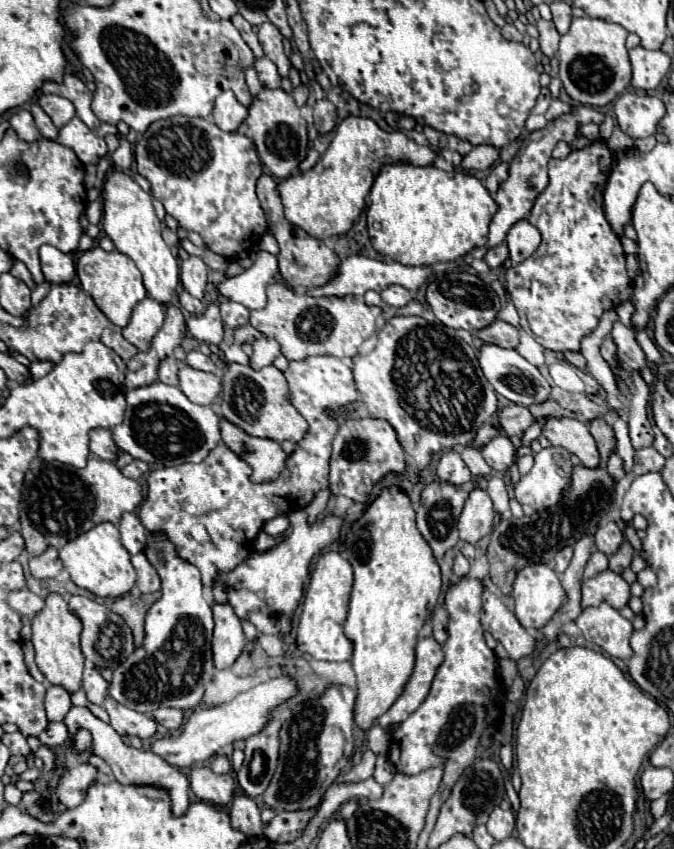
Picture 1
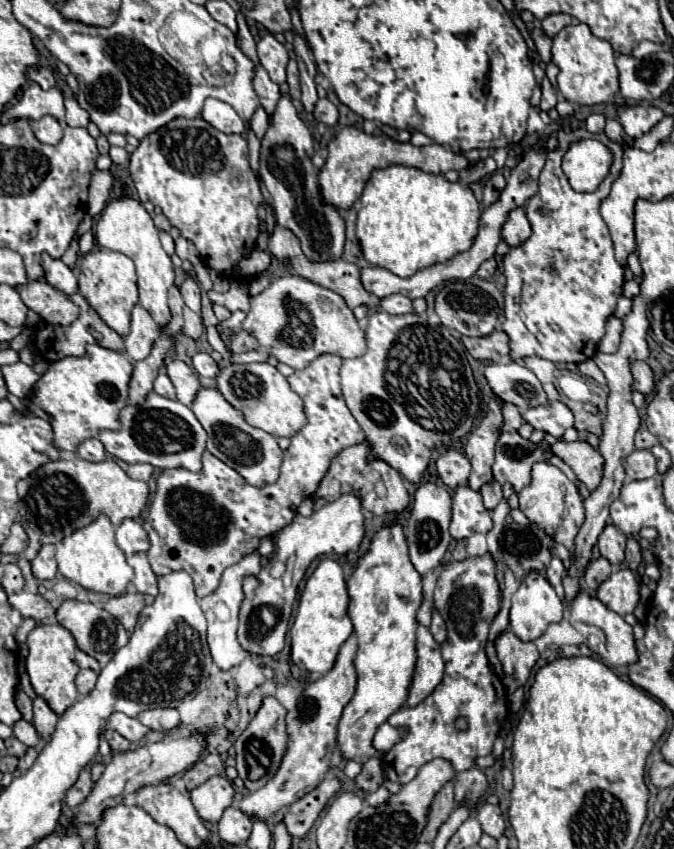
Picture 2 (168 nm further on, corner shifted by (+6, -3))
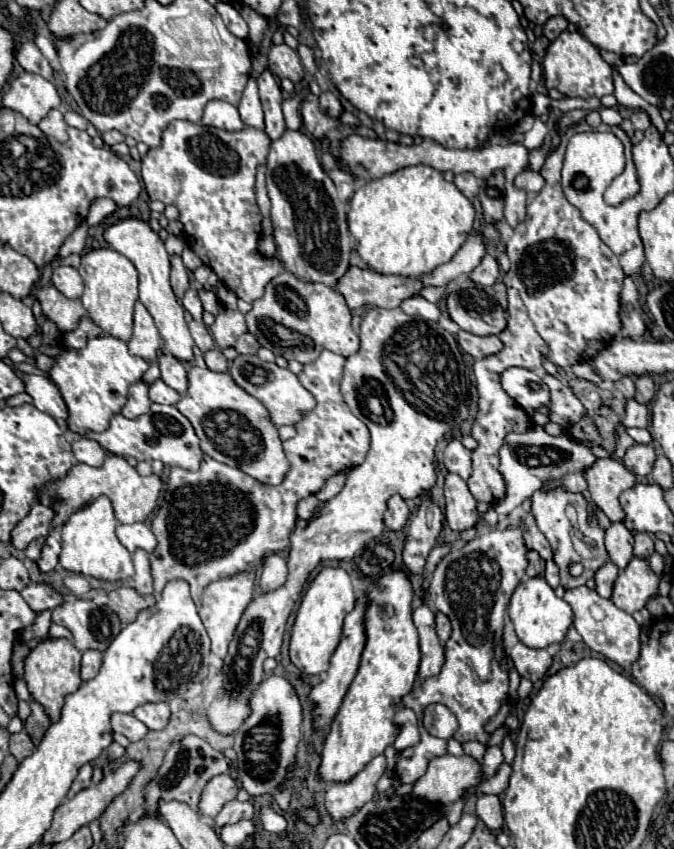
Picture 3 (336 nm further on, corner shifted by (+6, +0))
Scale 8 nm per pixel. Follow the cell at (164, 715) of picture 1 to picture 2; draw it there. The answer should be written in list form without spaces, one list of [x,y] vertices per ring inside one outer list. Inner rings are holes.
[[[151,709],[151,711],[143,711],[143,713],[137,715],[137,719],[143,725],[147,725],[149,729],[155,729],[155,731],[169,731],[169,729],[175,729],[181,723],[177,709]]]

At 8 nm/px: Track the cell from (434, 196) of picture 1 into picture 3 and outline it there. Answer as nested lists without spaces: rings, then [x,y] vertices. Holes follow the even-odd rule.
[[[423,164],[397,170],[383,178],[367,180],[353,194],[347,214],[349,232],[357,240],[361,260],[379,274],[399,274],[407,278],[421,278],[437,266],[447,264],[473,230],[473,220],[475,210],[471,200],[465,198],[453,182],[447,182],[439,170]]]

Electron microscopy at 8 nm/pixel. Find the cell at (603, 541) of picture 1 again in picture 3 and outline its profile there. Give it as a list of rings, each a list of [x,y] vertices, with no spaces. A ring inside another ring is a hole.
[[[623,522],[611,524],[605,532],[605,546],[611,562],[619,566],[619,570],[625,570],[633,558],[633,532],[627,530]]]

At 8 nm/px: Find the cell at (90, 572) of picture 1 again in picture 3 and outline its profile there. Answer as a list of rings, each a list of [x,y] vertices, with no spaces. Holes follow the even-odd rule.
[[[101,496],[93,504],[85,506],[85,510],[77,510],[77,514],[69,516],[69,522],[61,528],[61,554],[59,564],[77,574],[93,576],[99,580],[125,580],[133,576],[133,560],[127,548],[115,536],[117,518],[113,514],[113,506],[109,498]]]

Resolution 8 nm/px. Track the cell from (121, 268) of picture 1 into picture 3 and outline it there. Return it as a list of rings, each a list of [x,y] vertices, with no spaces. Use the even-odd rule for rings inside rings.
[[[111,248],[91,250],[81,256],[79,274],[85,280],[85,292],[81,302],[89,318],[105,332],[121,340],[129,340],[133,334],[133,314],[138,301],[138,272],[129,258]]]

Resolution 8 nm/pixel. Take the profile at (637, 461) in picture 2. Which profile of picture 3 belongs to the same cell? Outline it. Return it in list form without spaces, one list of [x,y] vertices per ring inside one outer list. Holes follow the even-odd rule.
[[[635,444],[635,446],[627,448],[627,452],[623,456],[623,464],[639,478],[645,478],[651,474],[653,462],[655,462],[655,450],[651,444],[647,444],[647,446]]]

